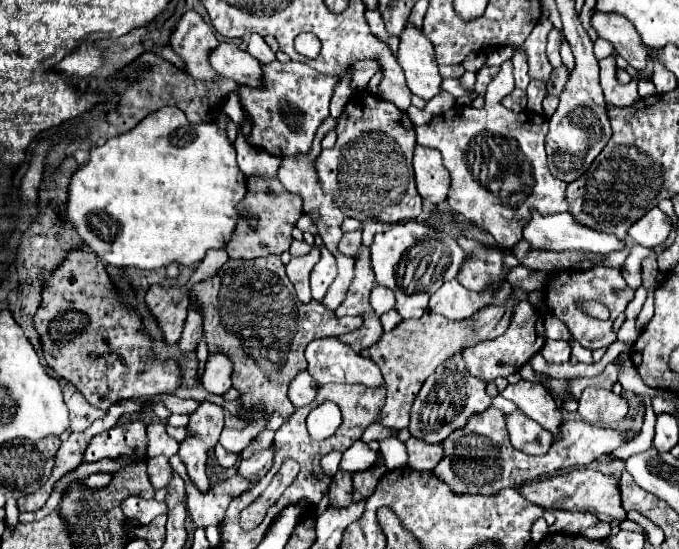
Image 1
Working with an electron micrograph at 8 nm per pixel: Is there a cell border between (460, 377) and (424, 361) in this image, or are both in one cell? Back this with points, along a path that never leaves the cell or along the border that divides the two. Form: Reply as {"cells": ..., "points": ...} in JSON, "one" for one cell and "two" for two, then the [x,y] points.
{"cells":"two","points":[[424,383],[427,377],[430,377],[430,374],[433,374],[434,370],[442,362],[446,361],[446,358],[451,358],[455,354]]}

